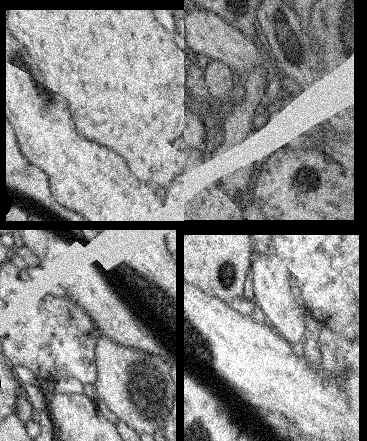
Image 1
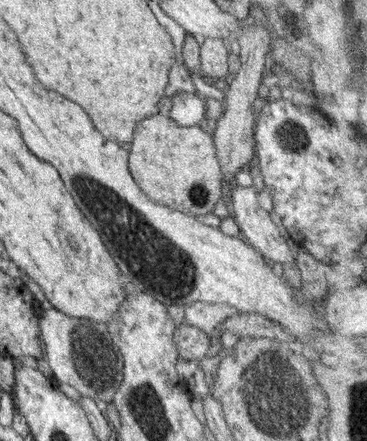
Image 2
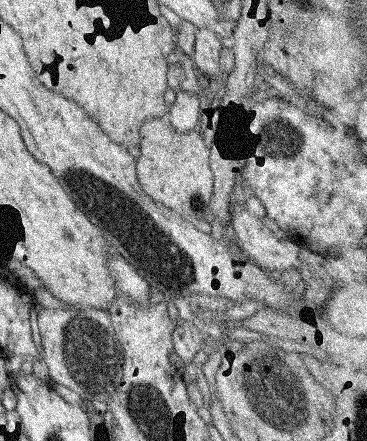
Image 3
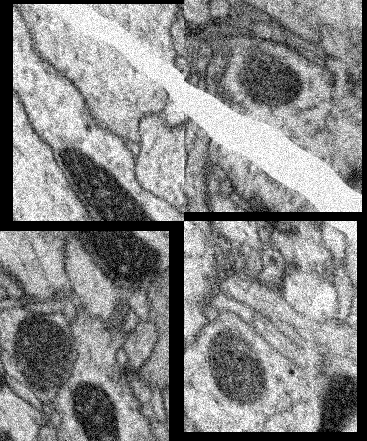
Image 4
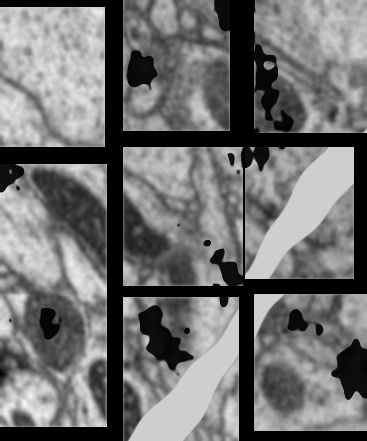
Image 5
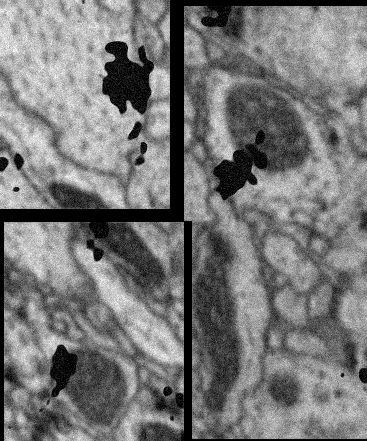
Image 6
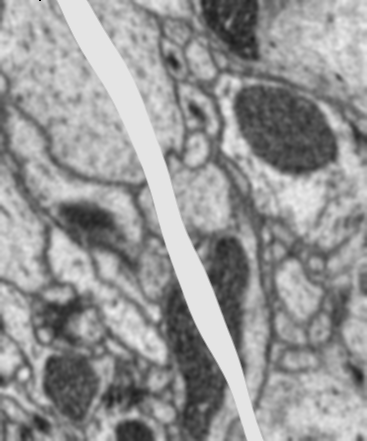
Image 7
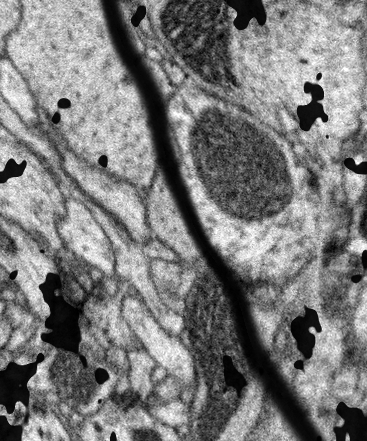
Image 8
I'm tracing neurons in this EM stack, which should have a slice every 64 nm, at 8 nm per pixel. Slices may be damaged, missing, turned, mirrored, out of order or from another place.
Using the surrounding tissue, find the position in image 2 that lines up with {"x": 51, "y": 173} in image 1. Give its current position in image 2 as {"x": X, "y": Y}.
{"x": 21, "y": 121}

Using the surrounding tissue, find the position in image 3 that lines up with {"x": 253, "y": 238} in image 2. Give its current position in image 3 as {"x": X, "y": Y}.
{"x": 250, "y": 244}

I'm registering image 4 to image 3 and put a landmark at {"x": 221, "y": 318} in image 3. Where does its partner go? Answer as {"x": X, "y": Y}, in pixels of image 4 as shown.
{"x": 192, "y": 285}

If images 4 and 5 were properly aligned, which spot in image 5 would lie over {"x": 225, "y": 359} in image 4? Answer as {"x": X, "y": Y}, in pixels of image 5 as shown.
{"x": 275, "y": 381}

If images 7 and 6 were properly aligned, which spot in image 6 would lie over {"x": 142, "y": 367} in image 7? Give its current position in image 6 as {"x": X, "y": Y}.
{"x": 166, "y": 377}

